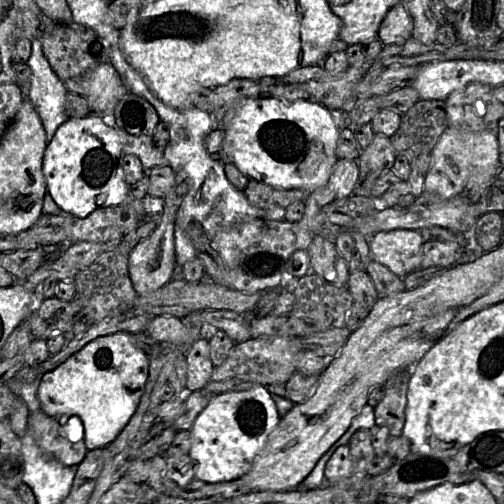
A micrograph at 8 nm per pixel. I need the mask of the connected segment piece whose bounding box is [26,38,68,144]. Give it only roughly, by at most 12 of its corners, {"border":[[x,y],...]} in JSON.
{"border":[[32,39],[26,99],[41,119],[48,144],[67,120],[68,92]]}

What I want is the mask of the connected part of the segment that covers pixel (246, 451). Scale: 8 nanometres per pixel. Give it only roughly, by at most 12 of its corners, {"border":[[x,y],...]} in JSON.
{"border":[[266,386],[213,396],[191,426],[195,479],[248,473],[280,421]]}

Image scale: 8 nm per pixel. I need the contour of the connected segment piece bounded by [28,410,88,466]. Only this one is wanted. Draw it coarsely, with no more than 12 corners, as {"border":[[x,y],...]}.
{"border":[[31,413],[28,431],[47,456],[77,466],[88,450],[76,443],[56,419]]}

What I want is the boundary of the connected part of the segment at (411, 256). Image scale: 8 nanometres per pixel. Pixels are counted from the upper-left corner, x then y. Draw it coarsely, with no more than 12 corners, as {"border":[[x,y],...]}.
{"border":[[419,230],[368,238],[371,259],[404,278],[420,268]]}

